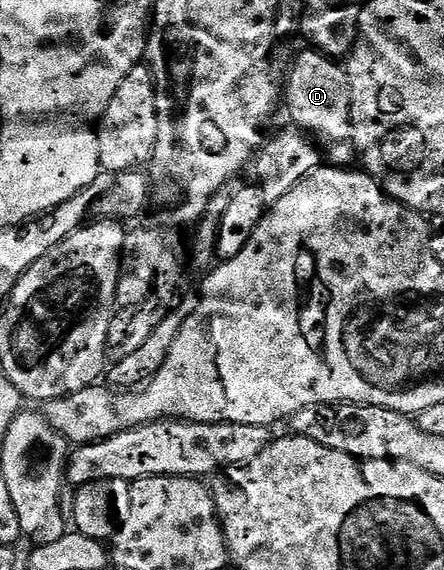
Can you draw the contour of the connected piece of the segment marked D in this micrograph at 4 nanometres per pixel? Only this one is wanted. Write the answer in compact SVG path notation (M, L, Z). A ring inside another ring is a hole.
M307 51L293 62L288 88L286 84L282 92L286 104L288 100L291 123L321 141L347 141L352 135L352 99L347 67L323 52Z

